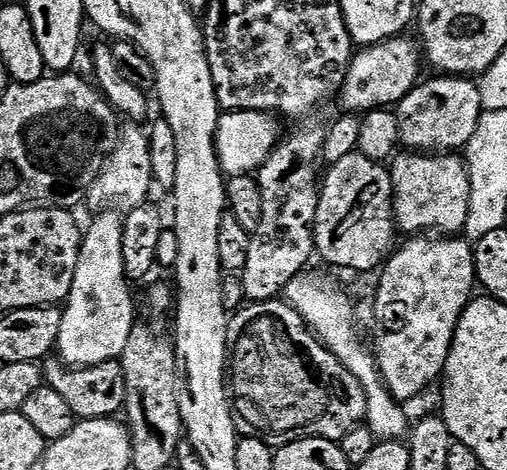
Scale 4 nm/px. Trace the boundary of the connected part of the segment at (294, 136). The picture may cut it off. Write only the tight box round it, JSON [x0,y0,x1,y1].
[242,126,325,304]

